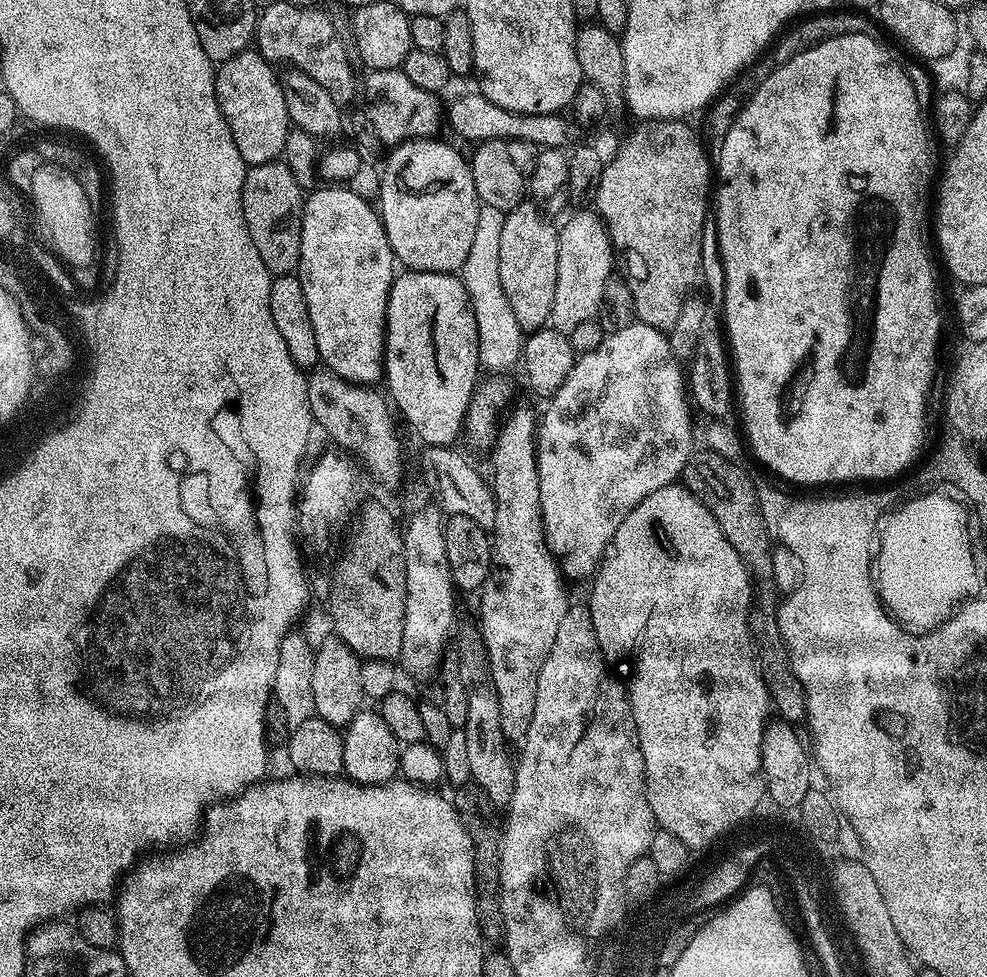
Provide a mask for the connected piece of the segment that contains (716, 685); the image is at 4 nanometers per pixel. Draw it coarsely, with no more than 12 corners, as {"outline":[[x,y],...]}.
{"outline":[[683,483],[586,597],[650,810],[760,796],[753,582]]}

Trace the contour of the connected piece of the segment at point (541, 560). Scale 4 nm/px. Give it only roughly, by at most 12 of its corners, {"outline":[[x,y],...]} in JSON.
{"outline":[[537,417],[490,452],[496,517],[478,627],[523,741],[570,603],[544,532]]}

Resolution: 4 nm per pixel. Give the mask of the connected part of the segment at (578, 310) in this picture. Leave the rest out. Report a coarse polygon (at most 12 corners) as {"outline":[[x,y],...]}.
{"outline":[[595,211],[559,229],[551,327],[593,319],[614,274]]}

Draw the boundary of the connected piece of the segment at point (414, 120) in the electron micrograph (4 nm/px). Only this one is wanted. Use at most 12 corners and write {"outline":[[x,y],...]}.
{"outline":[[400,68],[362,80],[363,107],[381,145],[426,140],[441,97]]}

